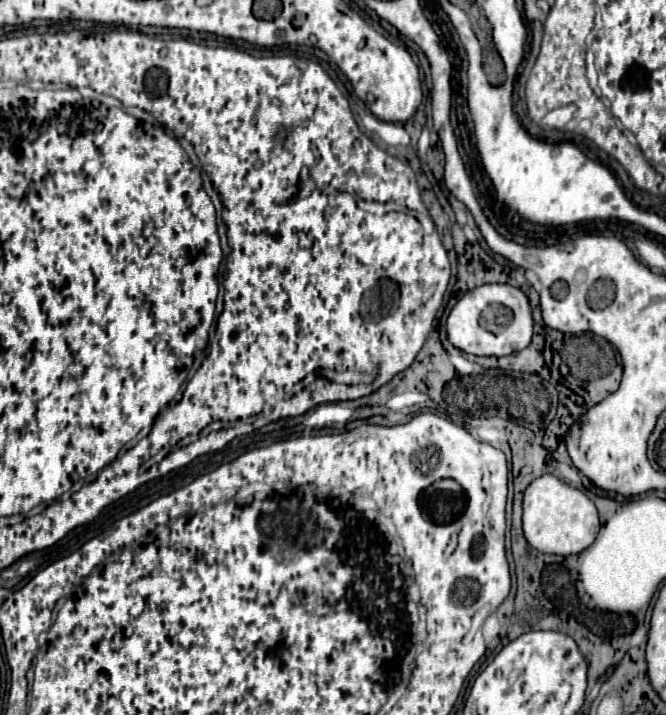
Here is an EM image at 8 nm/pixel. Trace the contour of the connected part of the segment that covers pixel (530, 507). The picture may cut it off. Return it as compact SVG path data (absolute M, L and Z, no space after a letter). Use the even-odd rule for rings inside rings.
M552 474L536 478L524 490L522 506L524 506L524 516L522 516L524 538L532 548L544 554L560 554L560 556L580 554L594 542L600 530L600 520L594 502L586 494L564 484L560 478Z

